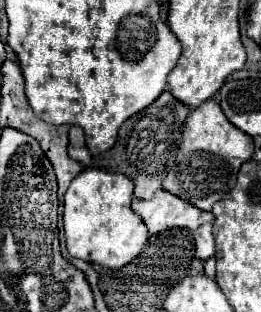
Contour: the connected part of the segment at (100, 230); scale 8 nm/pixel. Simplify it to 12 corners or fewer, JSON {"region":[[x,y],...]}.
{"region":[[84,169],[64,195],[72,257],[128,265],[148,241],[122,173]]}

